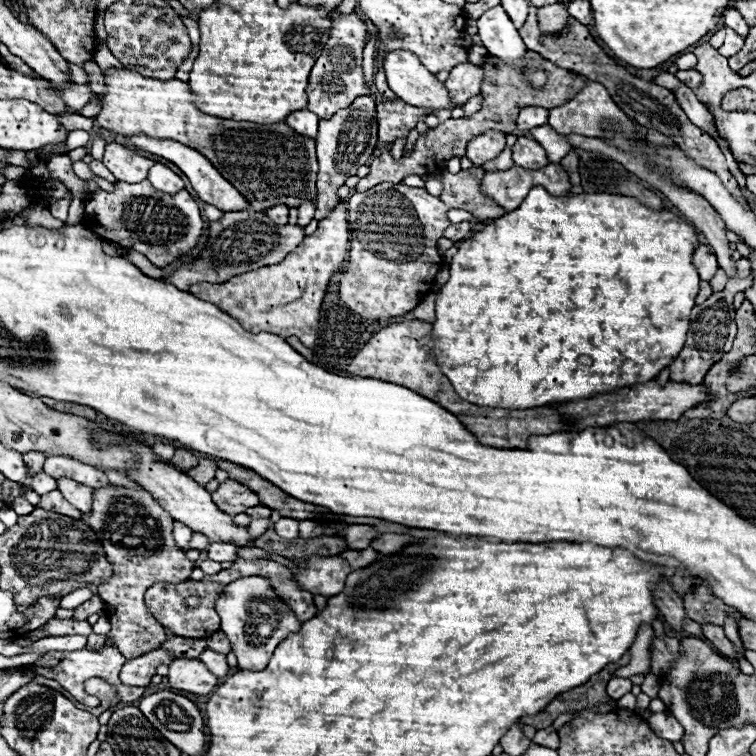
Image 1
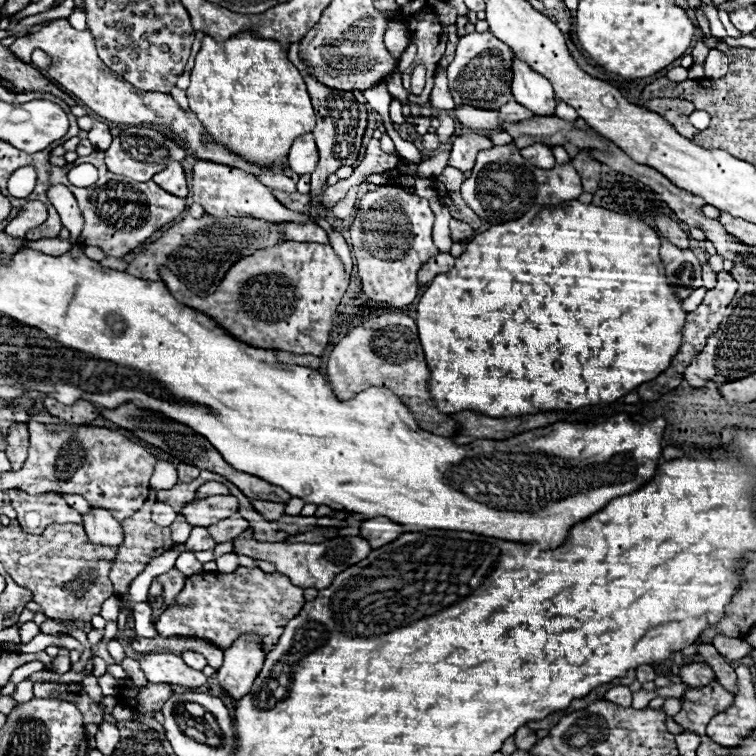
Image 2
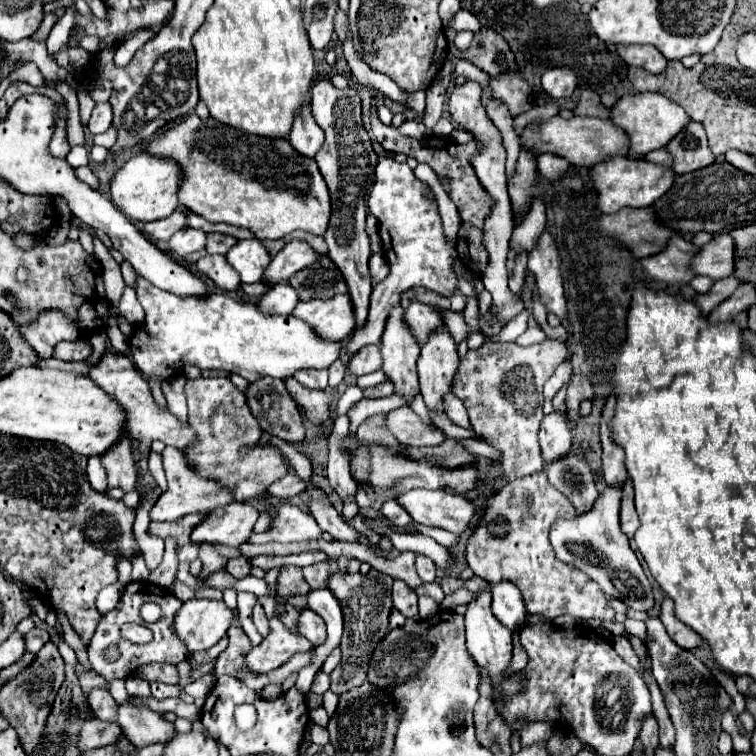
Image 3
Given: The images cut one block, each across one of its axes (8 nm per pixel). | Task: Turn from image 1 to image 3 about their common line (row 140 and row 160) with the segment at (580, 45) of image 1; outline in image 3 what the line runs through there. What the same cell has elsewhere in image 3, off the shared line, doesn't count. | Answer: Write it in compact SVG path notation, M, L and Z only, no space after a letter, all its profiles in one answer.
M690 122L666 148L674 154L672 170L676 174L688 174L716 162L716 156L708 148L706 132L698 122Z

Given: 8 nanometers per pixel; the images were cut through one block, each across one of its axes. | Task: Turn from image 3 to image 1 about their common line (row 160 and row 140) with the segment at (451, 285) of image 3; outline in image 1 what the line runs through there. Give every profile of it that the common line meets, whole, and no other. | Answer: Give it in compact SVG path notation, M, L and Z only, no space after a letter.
M398 98L382 100L376 104L378 138L390 146L398 138L406 138L410 130L414 130L418 122L424 122L428 114L430 114L430 108L410 106Z

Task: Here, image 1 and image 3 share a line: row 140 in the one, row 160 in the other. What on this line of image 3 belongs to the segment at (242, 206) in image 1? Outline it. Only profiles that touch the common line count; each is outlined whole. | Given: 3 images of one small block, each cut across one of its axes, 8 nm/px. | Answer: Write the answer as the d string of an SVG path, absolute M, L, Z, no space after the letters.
M142 152L128 160L112 178L112 202L134 222L152 222L170 216L178 206L178 188L182 184L182 168L172 158L156 158Z

